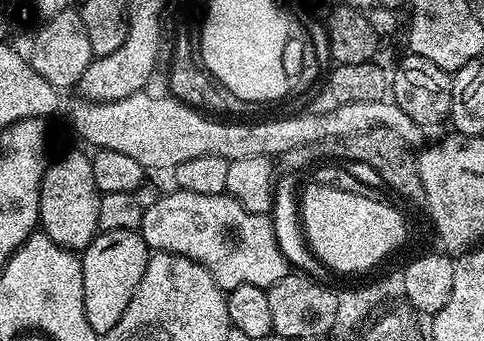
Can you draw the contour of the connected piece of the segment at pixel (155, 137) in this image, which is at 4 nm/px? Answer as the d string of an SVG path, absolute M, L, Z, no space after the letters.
M145 90L121 100L72 104L68 108L68 120L86 143L93 144L93 149L118 150L136 159L146 170L174 170L182 162L190 162L190 158L203 156L220 156L226 161L263 156L276 158L297 146L350 137L371 128L393 130L404 144L416 150L426 144L425 127L414 122L393 100L344 103L324 114L307 112L278 120L260 118L255 122L225 122L192 108L171 94L151 96L150 93Z

